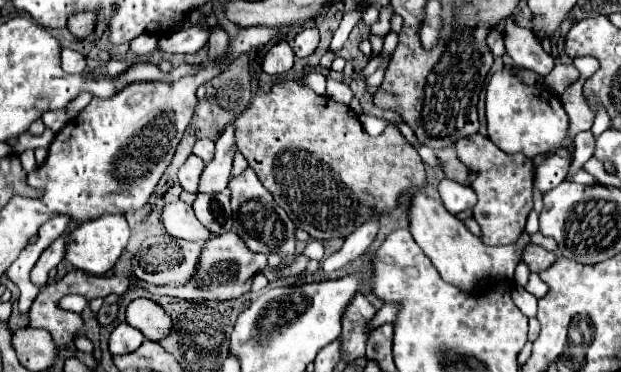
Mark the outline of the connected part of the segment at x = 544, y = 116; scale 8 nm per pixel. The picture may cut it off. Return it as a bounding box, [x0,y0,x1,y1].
[485,69,569,159]

